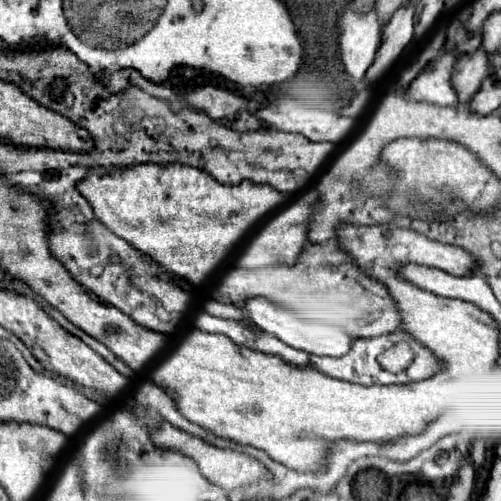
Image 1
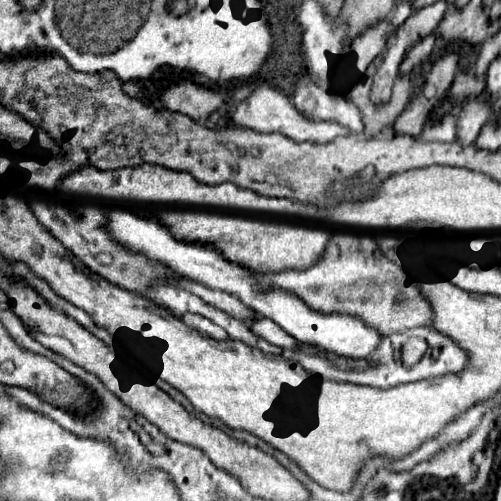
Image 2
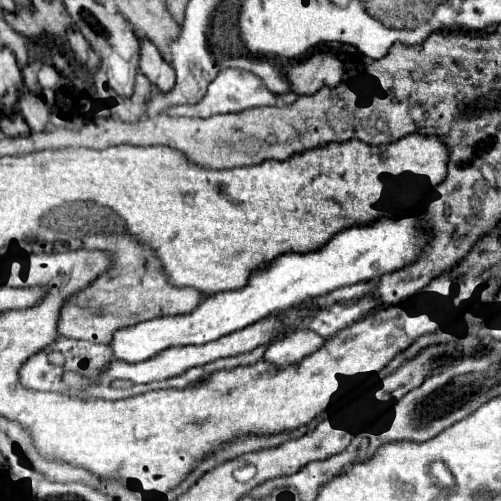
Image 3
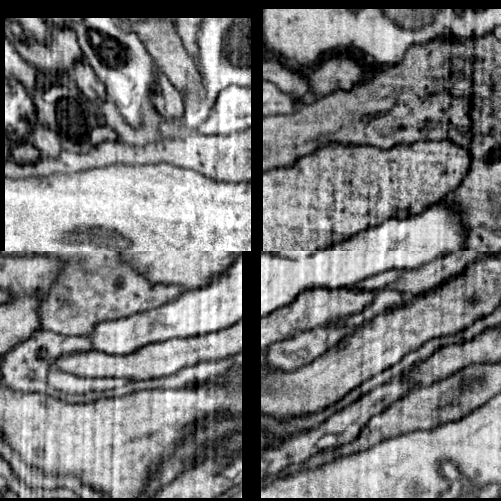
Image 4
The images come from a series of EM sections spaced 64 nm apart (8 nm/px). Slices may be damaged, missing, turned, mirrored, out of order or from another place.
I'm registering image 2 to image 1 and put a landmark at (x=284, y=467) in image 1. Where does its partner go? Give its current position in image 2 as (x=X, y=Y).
(x=299, y=474)

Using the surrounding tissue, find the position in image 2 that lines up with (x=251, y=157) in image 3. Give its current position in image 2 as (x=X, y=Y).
(x=247, y=179)

